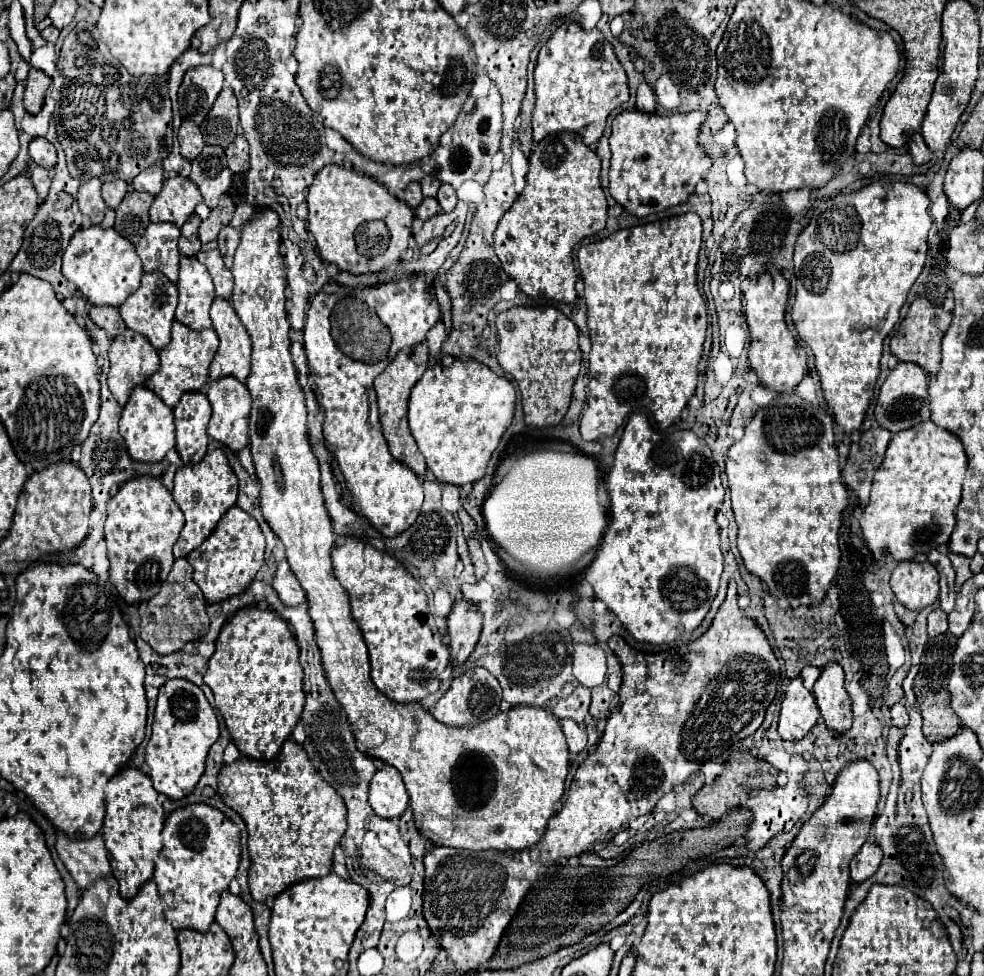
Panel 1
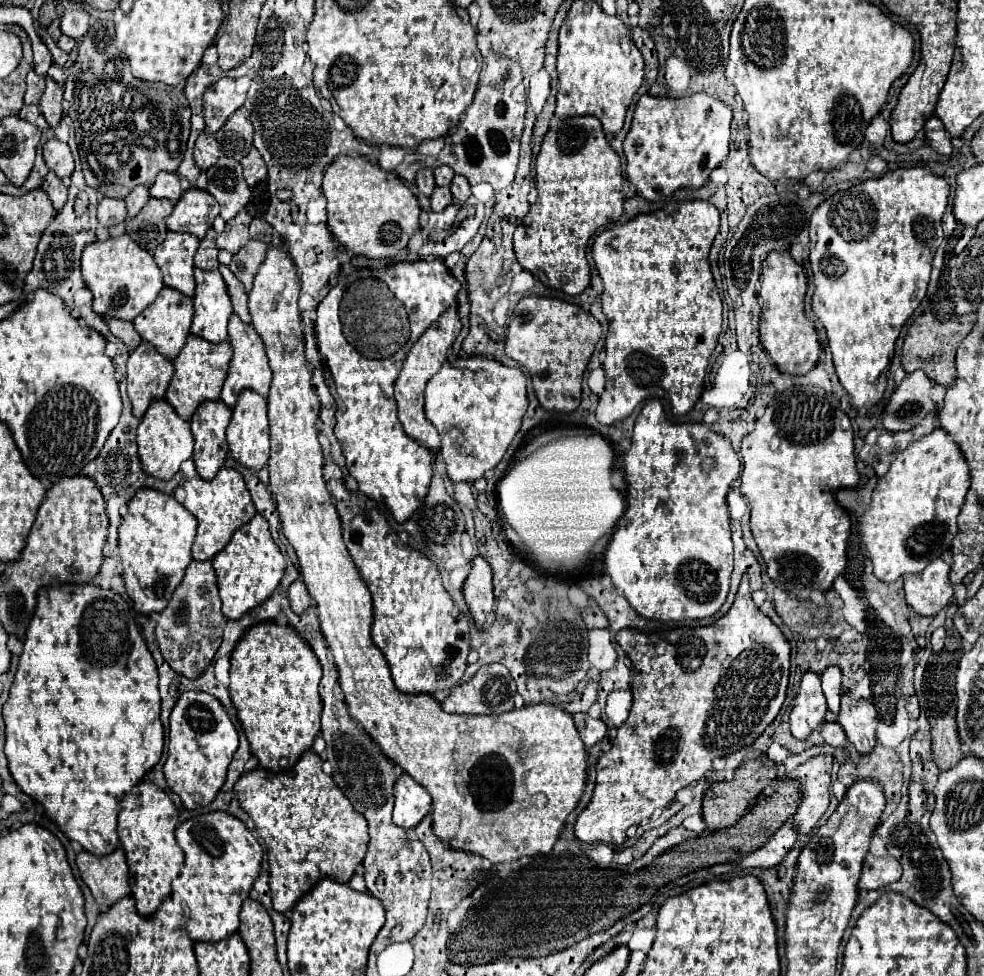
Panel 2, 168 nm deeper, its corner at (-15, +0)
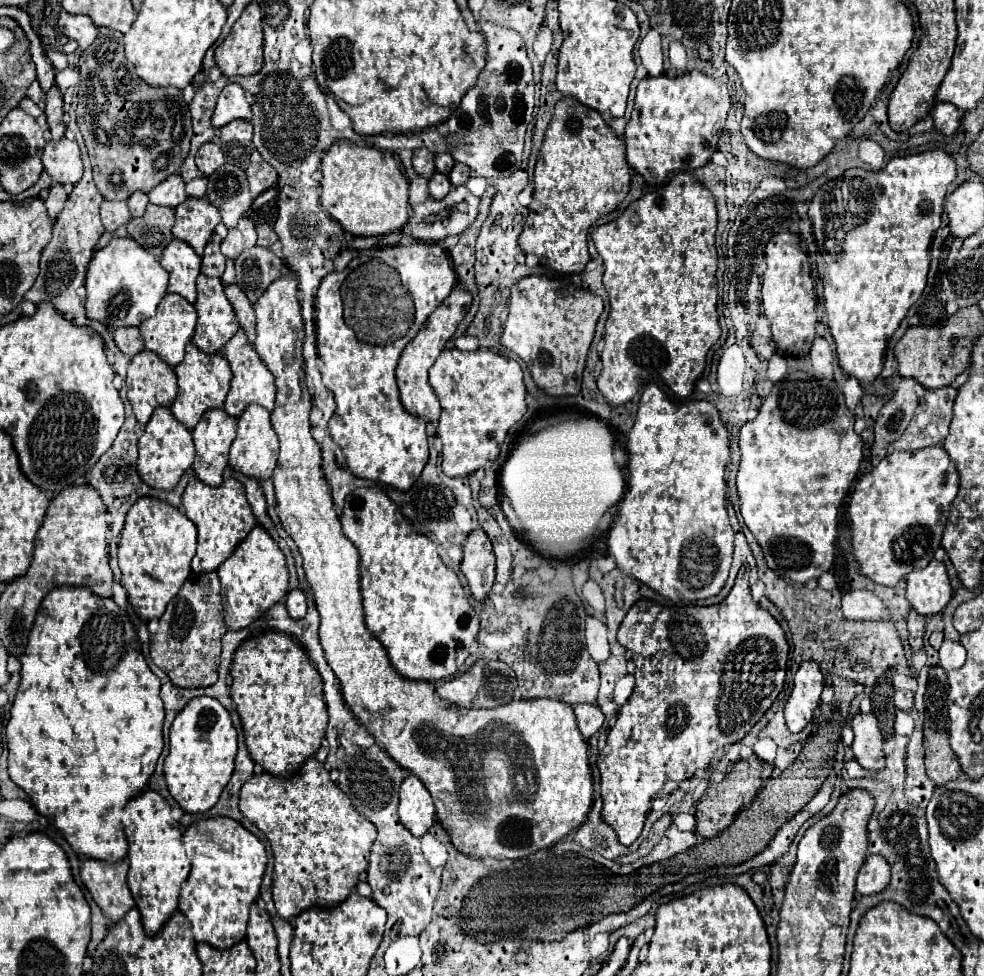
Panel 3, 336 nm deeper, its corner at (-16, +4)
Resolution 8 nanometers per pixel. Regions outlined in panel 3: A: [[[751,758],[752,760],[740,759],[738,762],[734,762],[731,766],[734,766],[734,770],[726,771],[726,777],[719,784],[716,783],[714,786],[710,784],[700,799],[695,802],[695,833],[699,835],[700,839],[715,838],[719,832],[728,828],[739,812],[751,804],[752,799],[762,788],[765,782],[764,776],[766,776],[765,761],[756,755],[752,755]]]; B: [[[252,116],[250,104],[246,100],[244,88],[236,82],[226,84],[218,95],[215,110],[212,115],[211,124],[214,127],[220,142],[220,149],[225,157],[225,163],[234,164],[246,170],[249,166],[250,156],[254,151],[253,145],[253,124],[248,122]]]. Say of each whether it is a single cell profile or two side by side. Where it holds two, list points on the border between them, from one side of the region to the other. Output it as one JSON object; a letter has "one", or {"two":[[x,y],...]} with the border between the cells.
{"A":"one","B":{"two":[[247,120],[241,118],[232,119],[225,123],[217,132]]}}

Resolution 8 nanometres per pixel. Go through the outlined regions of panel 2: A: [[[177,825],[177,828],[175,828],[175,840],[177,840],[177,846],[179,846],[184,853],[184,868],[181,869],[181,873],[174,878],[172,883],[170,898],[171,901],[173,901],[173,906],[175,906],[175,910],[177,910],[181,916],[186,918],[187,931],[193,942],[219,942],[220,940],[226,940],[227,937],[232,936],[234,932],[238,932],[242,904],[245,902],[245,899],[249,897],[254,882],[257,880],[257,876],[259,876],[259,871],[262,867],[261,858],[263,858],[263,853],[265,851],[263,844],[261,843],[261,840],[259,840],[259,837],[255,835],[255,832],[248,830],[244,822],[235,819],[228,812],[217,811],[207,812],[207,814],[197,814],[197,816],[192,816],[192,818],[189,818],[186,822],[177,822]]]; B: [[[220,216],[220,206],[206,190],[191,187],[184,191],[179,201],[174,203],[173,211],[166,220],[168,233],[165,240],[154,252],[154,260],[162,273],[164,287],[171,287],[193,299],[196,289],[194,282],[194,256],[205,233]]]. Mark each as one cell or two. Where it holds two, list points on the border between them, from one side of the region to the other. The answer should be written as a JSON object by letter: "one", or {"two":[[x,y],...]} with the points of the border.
{"A":"one","B":{"two":[[168,231],[187,232],[199,241]]}}

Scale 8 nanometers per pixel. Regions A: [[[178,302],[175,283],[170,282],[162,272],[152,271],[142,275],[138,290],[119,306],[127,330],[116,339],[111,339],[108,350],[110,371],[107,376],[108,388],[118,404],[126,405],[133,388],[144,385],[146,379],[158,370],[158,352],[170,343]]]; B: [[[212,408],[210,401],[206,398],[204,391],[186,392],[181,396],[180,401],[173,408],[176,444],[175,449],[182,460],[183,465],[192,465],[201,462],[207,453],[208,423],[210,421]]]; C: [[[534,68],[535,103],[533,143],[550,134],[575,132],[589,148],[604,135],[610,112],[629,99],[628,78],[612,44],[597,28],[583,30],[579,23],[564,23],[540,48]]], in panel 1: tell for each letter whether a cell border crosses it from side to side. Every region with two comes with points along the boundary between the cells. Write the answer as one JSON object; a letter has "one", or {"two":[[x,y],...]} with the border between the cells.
{"A":{"two":[[127,328],[130,327],[143,335],[158,351]]},"B":"one","C":"one"}

